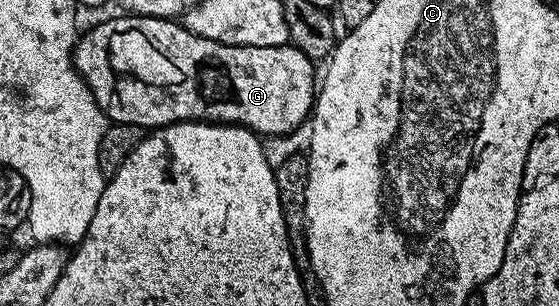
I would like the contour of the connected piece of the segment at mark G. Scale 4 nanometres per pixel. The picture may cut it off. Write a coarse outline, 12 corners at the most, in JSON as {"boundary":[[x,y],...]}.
{"boundary":[[110,18],[74,69],[111,123],[311,117],[293,44],[225,46],[168,18]]}

